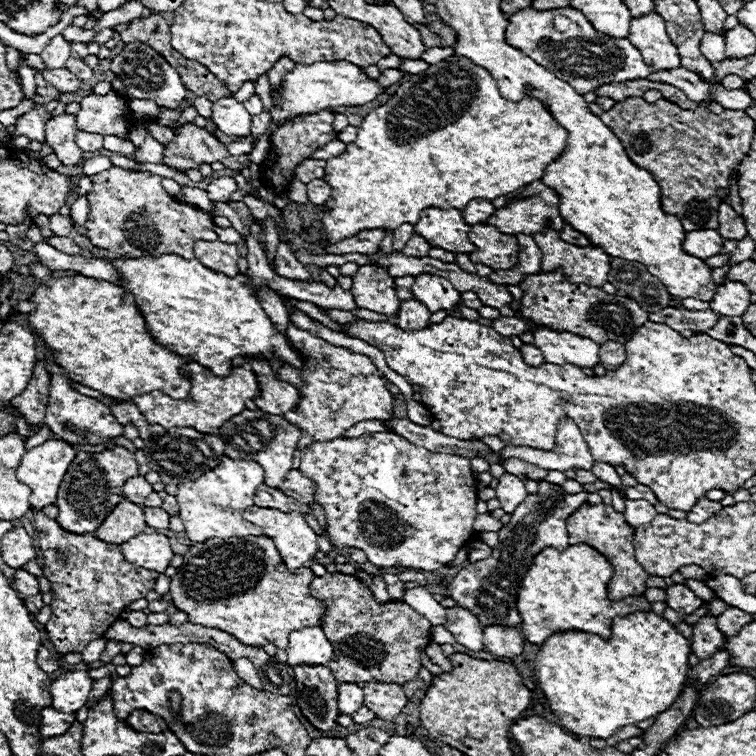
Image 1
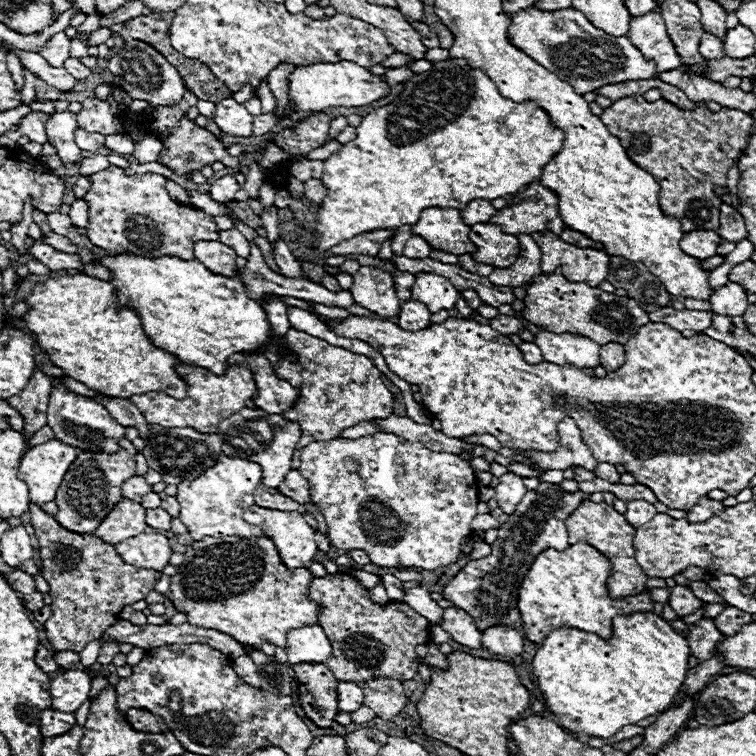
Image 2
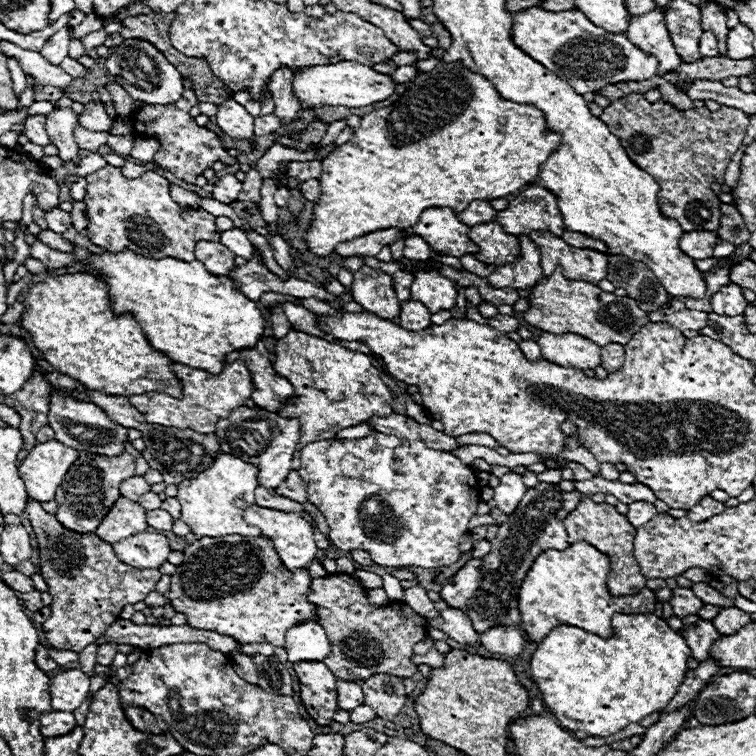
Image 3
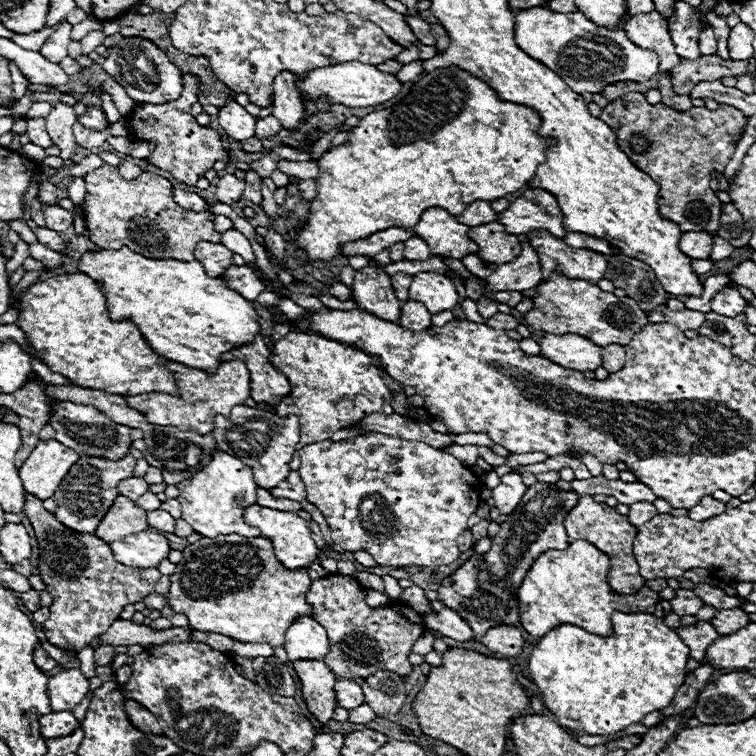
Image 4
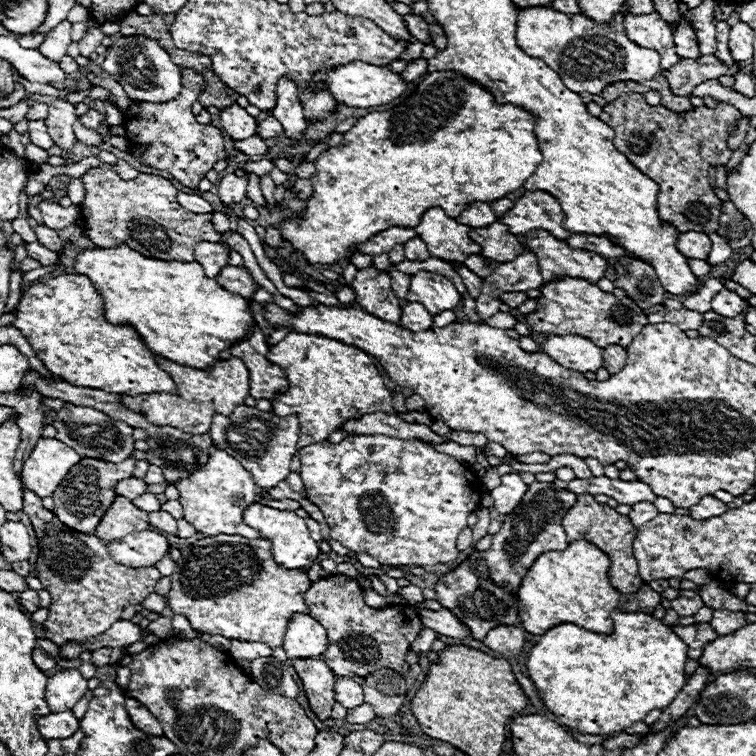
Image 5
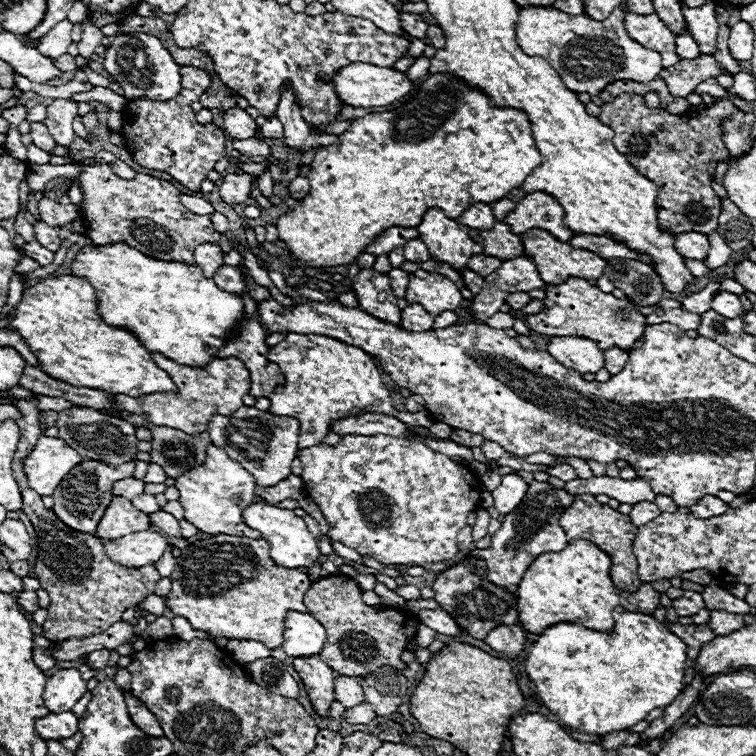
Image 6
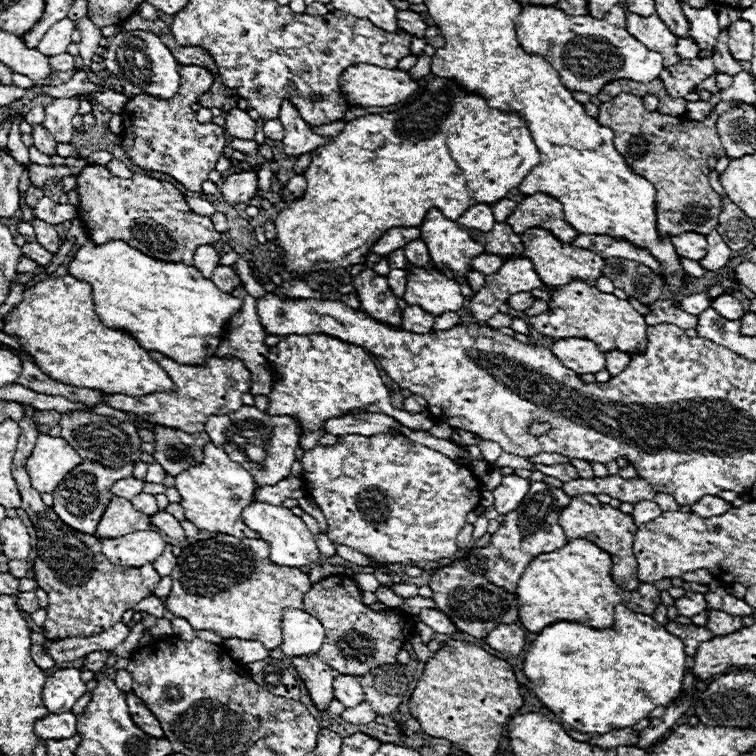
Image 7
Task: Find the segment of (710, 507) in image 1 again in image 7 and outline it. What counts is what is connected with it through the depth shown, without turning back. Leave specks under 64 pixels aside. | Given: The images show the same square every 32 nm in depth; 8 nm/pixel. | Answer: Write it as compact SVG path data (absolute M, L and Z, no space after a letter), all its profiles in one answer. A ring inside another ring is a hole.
M704 496L700 502L690 506L690 510L696 516L720 516L730 508L732 508L730 502L724 502L722 498L716 498L716 496Z

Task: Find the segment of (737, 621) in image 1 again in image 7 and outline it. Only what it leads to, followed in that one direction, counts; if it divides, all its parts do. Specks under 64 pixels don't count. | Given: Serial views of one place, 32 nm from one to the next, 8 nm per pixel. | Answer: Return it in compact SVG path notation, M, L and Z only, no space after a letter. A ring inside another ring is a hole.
M708 610L706 626L710 628L710 632L714 636L720 636L720 634L732 634L732 632L740 630L744 624L742 624L740 616L732 616L732 614L720 612L720 610Z

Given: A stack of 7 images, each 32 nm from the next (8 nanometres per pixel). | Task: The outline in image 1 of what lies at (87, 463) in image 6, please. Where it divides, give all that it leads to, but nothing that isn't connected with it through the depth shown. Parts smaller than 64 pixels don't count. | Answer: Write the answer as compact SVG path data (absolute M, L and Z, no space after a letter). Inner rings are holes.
M122 446L104 452L78 452L76 460L72 460L72 468L68 468L68 476L64 476L64 484L60 484L60 496L56 500L58 518L56 522L72 534L92 534L102 524L102 520L124 500L122 486L132 476L138 476L138 466L134 454Z

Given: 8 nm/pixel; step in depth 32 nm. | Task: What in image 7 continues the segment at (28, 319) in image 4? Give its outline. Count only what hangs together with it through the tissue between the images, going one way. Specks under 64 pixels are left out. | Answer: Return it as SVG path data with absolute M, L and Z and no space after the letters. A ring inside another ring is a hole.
M74 276L42 280L24 290L18 306L6 314L4 332L16 334L20 344L34 356L40 370L52 380L64 384L102 390L106 394L144 396L152 392L170 392L174 382L150 358L128 332L106 328L94 312L92 288Z

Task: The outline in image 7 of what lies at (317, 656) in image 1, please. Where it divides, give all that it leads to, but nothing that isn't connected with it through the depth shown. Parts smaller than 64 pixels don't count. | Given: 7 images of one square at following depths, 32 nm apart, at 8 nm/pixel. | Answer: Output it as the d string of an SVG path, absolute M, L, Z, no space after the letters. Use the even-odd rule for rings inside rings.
M288 608L282 618L282 652L286 656L316 654L326 638L324 626L308 612Z

